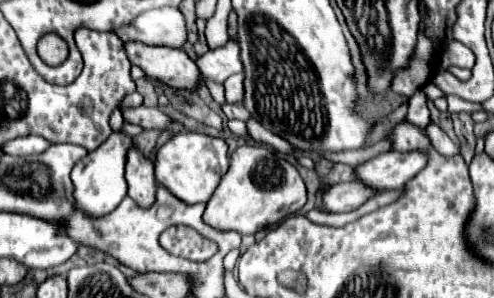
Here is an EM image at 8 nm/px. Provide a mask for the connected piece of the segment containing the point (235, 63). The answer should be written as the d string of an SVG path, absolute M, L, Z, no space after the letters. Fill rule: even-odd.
M228 39L226 45L210 49L196 59L196 65L204 77L210 77L216 83L224 83L234 73L242 73L240 47L234 39Z

